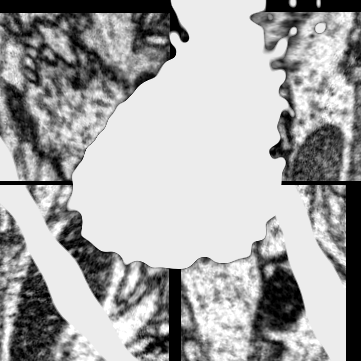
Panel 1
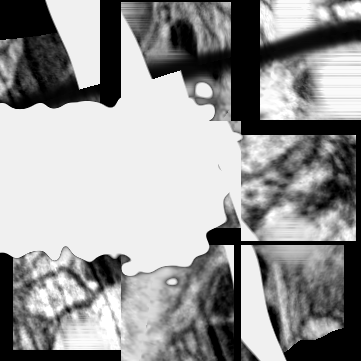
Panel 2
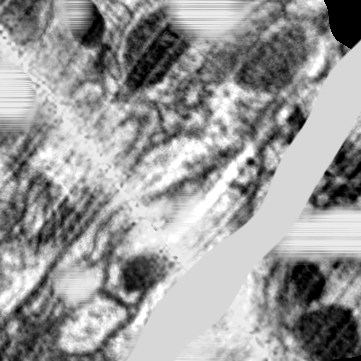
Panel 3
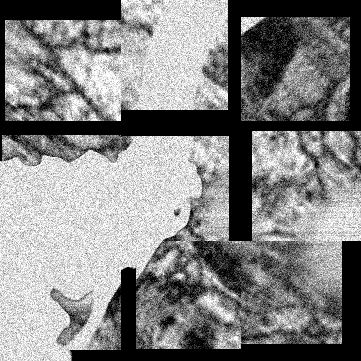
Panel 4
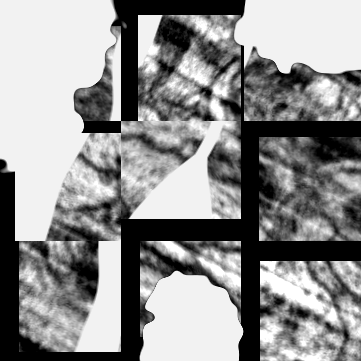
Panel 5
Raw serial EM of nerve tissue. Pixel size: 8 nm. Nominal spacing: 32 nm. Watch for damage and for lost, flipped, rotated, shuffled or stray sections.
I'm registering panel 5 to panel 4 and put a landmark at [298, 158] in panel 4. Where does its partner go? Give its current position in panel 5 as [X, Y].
[311, 287]

